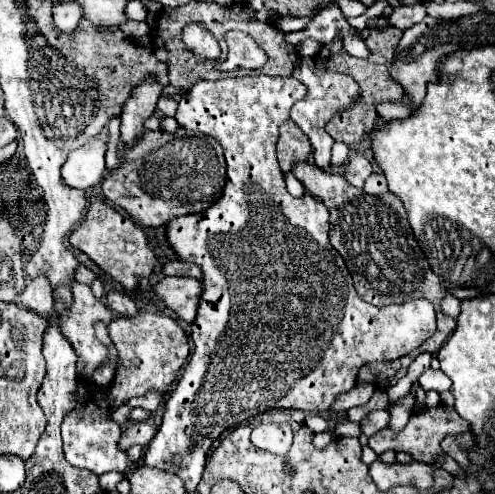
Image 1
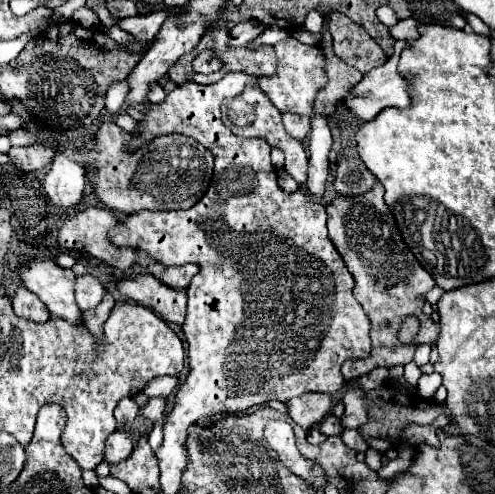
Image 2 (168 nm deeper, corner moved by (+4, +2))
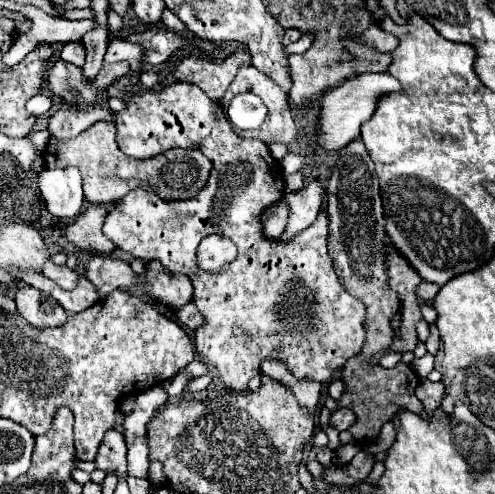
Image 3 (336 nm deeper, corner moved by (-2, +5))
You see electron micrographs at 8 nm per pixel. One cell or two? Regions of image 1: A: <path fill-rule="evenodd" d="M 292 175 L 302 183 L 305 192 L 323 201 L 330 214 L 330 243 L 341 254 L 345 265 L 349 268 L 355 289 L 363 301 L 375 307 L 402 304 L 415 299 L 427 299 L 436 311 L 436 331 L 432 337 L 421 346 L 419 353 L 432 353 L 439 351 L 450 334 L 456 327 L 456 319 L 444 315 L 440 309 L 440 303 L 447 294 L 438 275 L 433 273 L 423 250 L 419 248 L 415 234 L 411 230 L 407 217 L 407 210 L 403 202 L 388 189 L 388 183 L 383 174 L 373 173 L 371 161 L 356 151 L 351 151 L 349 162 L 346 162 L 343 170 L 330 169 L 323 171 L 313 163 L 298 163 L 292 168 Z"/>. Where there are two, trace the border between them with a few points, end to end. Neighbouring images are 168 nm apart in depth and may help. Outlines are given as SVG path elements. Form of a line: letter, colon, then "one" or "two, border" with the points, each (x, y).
A: two, border (342, 171), (341, 173), (353, 185), (358, 187), (361, 187), (364, 181), (373, 173)

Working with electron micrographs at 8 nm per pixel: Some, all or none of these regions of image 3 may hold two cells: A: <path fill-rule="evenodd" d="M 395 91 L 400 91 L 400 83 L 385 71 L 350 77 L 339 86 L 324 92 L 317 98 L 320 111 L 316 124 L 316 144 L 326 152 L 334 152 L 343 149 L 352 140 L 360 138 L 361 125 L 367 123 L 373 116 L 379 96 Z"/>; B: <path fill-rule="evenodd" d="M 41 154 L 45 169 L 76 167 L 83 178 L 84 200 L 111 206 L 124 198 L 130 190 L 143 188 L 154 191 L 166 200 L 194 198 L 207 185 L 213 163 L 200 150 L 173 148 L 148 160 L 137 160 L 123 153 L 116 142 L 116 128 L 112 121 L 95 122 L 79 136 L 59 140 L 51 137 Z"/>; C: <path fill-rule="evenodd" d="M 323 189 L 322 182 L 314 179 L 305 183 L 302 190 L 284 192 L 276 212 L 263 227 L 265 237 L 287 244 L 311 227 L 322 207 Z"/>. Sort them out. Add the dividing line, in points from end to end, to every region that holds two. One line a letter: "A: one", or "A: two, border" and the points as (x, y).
A: one
B: one
C: two, border (282, 200), (287, 208), (287, 218), (278, 239)

